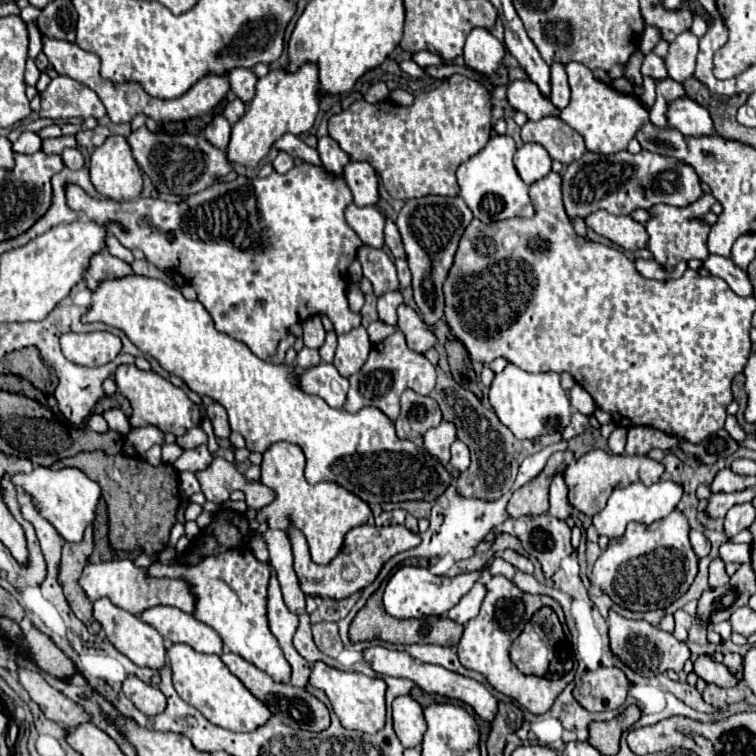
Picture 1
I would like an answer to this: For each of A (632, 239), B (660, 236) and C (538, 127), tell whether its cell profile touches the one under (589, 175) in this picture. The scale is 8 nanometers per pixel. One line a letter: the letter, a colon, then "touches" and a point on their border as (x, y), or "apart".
A: touches (607, 211)
B: touches (676, 206)
C: touches (576, 160)

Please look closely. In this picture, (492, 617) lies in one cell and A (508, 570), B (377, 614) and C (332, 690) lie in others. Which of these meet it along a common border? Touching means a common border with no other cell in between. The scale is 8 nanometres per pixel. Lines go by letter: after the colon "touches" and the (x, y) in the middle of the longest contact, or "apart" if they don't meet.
A: touches (503, 575)
B: touches (460, 637)
C: apart

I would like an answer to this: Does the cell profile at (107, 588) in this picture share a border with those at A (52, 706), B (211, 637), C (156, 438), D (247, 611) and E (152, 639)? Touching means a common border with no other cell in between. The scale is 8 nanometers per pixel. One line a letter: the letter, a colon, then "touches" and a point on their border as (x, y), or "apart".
A: apart
B: touches (167, 605)
C: apart
D: touches (177, 577)
E: touches (117, 606)

